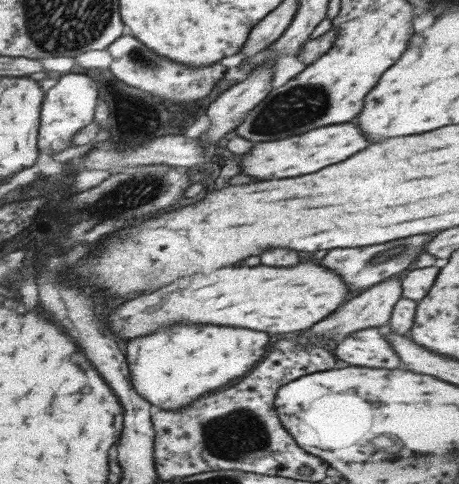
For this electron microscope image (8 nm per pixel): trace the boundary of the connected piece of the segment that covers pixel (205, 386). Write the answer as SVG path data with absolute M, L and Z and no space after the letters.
M177 324L157 330L151 336L129 340L125 362L129 368L133 390L153 408L173 412L189 406L193 400L251 370L251 366L261 358L265 346L265 332L253 332L247 328L197 328Z

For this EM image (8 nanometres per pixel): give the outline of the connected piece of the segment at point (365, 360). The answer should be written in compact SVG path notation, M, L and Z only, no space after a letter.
M365 328L345 336L335 346L335 356L351 366L367 368L397 368L399 358L389 344L379 336L377 328Z

